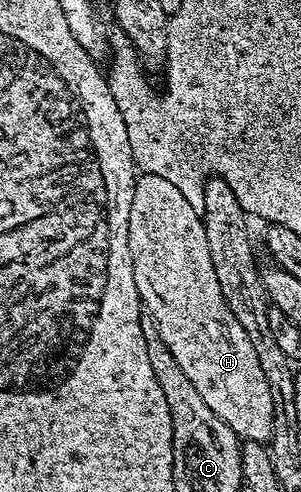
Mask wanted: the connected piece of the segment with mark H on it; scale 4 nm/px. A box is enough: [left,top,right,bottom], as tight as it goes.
[129,179,275,442]

